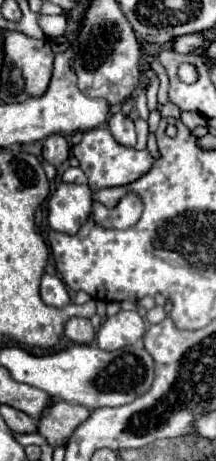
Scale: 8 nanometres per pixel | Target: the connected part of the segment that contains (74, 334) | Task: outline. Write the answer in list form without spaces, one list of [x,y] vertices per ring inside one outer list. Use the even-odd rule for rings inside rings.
[[[71,318],[65,326],[65,336],[75,344],[91,344],[95,340],[95,330],[89,318]]]

